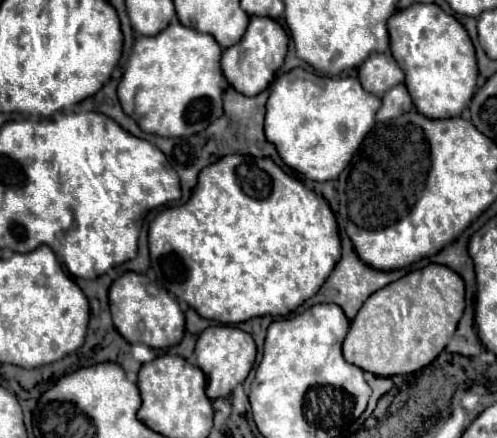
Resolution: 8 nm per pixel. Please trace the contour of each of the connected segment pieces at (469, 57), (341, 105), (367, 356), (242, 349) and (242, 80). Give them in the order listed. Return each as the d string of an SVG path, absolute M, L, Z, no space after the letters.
M412 4L410 8L398 10L390 20L388 20L388 34L390 34L390 50L392 56L398 60L398 66L406 74L406 88L414 100L414 106L420 114L426 118L454 118L460 116L462 110L468 106L468 102L474 96L476 90L476 76L478 76L478 66L476 66L476 54L472 40L464 26L450 14L446 14L440 6L436 4Z
M294 68L270 86L264 134L290 168L316 182L336 180L374 127L380 98L366 92L358 78L328 78Z
M428 264L374 292L350 324L342 354L346 362L376 376L410 374L428 366L450 342L464 310L464 280L448 266Z
M210 326L200 334L200 338L196 342L196 358L198 358L200 370L208 378L206 396L210 400L226 398L250 374L254 360L256 360L256 344L250 334L242 332L236 326Z
M252 16L242 40L224 50L222 72L226 80L234 86L234 90L238 90L244 96L256 96L270 86L276 70L284 64L286 52L288 52L288 36L284 28L276 20Z

